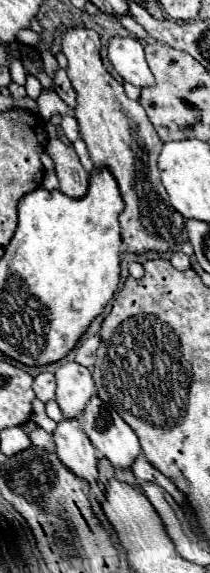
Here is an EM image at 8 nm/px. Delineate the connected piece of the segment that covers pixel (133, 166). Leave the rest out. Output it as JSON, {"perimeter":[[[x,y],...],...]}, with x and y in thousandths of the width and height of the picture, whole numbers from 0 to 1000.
{"perimeter":[[[329,51],[300,65],[300,92],[329,106],[319,131],[367,159],[357,197],[376,211],[386,243],[414,250],[452,291],[529,298],[567,323],[595,354],[595,365],[567,375],[567,389],[576,417],[605,435],[643,445],[700,438],[824,438],[862,421],[881,382],[814,361],[805,340],[757,309],[748,277],[776,250],[729,218],[710,215],[690,190],[652,176],[624,176],[595,166],[586,148],[557,145],[490,117],[471,82],[471,61],[443,51]]]}

